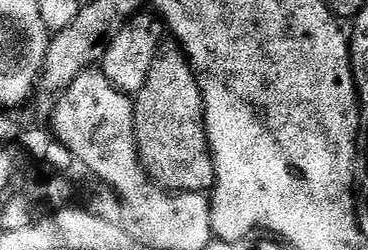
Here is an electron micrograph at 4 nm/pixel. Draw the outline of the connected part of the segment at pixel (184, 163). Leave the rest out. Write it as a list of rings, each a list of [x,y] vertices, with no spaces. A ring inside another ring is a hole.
[[[163,44],[158,58],[148,71],[148,83],[133,98],[134,134],[138,140],[138,158],[159,190],[175,193],[205,194],[214,188],[214,156],[206,134],[206,108],[198,80],[182,46]]]

